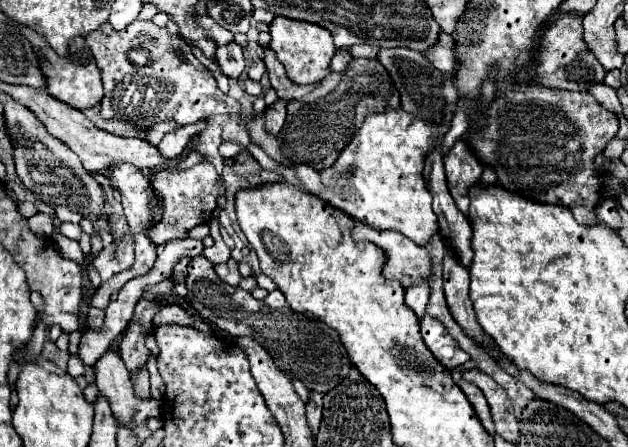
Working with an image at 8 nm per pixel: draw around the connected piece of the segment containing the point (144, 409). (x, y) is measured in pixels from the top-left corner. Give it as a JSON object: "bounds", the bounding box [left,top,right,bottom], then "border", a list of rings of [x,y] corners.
{"bounds":[94,351,162,429],"border":[[[106,351],[94,365],[96,369],[96,387],[104,397],[108,397],[108,403],[112,405],[112,411],[116,413],[116,421],[120,427],[136,429],[140,423],[144,423],[148,417],[162,417],[162,401],[148,399],[138,401],[134,395],[130,375],[124,369],[124,361],[120,353]]]}

